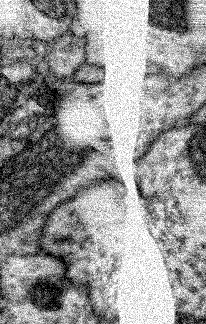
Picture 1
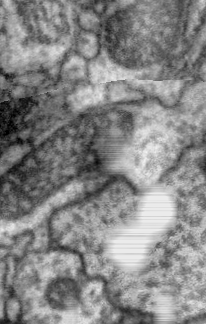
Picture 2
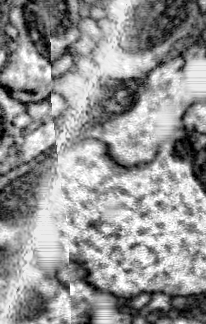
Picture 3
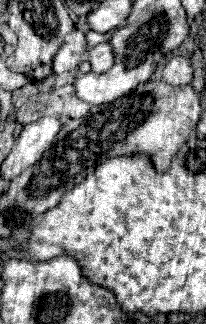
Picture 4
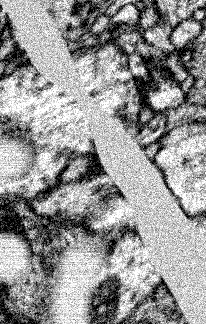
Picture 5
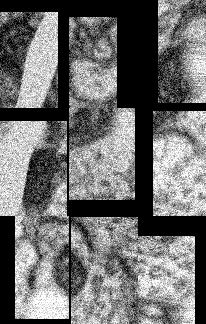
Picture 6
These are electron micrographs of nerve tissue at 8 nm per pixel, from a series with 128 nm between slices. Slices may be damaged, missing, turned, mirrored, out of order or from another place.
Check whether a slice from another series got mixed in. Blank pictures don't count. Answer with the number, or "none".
5

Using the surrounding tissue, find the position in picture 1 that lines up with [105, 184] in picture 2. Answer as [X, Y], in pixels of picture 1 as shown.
[112, 180]

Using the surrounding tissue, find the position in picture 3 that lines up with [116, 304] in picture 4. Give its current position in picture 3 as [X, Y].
[96, 278]

